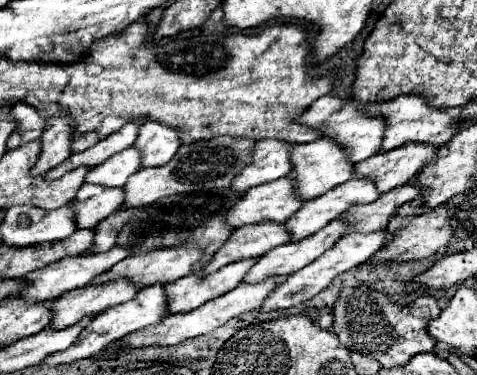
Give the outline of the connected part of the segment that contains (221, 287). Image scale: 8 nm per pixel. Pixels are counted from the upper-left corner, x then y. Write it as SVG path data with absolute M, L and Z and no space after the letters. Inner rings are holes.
M240 259L220 267L210 275L192 273L186 275L184 279L178 279L176 283L168 283L166 295L168 295L170 313L192 311L202 303L210 301L212 297L220 297L232 291L238 283L242 283L244 275L250 271L254 263L256 259Z

